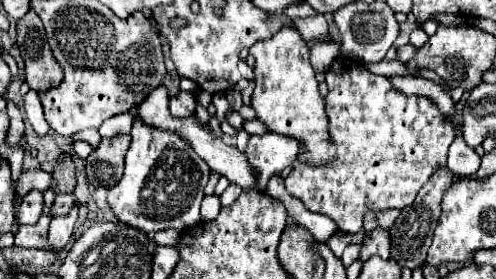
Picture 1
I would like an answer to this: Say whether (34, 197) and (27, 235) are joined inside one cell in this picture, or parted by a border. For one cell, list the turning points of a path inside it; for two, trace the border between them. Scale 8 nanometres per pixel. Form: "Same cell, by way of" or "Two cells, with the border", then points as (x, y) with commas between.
Two cells, with the border (20, 226), (36, 224), (36, 222), (38, 222), (38, 220), (41, 218), (41, 215), (45, 212)

